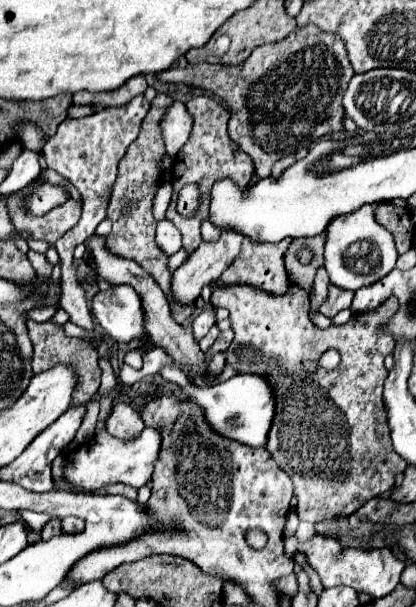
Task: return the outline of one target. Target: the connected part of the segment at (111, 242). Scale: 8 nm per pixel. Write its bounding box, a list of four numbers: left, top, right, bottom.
[107,94,195,324]

